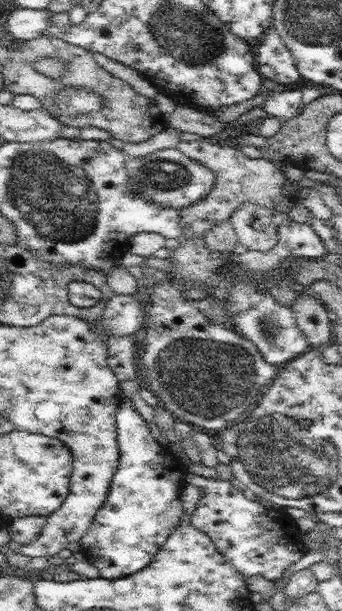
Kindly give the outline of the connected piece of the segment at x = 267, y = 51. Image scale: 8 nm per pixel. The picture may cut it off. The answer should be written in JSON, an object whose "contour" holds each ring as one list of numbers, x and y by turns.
{"contour":[[273,25,260,41,257,57,262,75,271,79,276,87,283,88,286,84,295,83,302,78,295,67,293,55,289,53]]}

